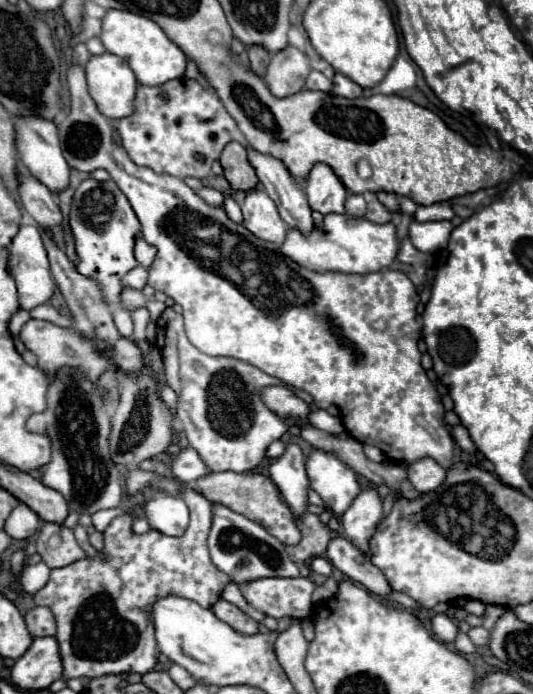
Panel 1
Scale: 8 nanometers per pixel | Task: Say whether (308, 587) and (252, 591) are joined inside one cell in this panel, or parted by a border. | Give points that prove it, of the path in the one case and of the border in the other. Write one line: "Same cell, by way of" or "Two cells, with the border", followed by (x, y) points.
Same cell, by way of (290, 583)

